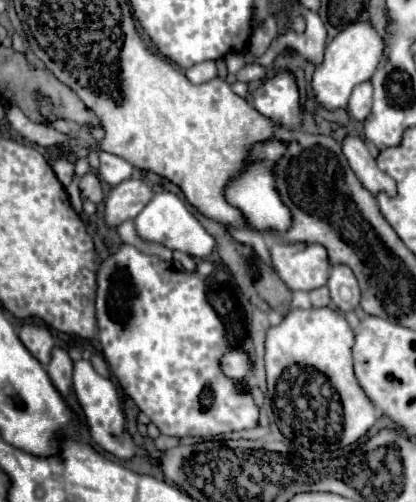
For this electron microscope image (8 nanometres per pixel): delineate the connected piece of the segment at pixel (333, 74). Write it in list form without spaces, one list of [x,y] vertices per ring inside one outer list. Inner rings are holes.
[[[354,21],[346,25],[326,47],[326,57],[324,63],[316,67],[314,77],[312,77],[312,87],[316,91],[314,99],[308,99],[304,107],[316,109],[316,105],[324,105],[326,109],[340,109],[348,105],[350,93],[358,83],[368,81],[378,63],[384,57],[384,39],[382,35],[372,27],[370,21]]]

